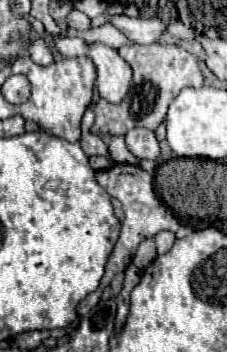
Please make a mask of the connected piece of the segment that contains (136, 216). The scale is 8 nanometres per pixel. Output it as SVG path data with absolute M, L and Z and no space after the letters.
M113 164L111 168L99 170L95 178L97 178L97 182L105 188L105 192L107 192L109 196L115 196L115 198L123 204L125 216L123 216L123 222L121 222L119 240L115 242L115 248L113 248L113 252L111 252L111 256L109 256L109 262L105 264L105 274L103 274L101 286L97 288L97 292L89 294L85 300L81 300L81 302L77 304L77 314L79 314L79 316L85 316L85 314L99 302L103 288L113 280L115 274L123 272L123 270L131 264L131 260L133 260L133 256L135 256L135 252L137 252L137 246L139 246L145 238L153 238L153 236L155 236L157 232L161 232L161 230L177 232L177 228L179 228L179 220L177 220L177 218L173 216L173 212L155 196L155 192L153 192L153 176L151 176L149 172L145 172L145 170L141 170L139 166Z

